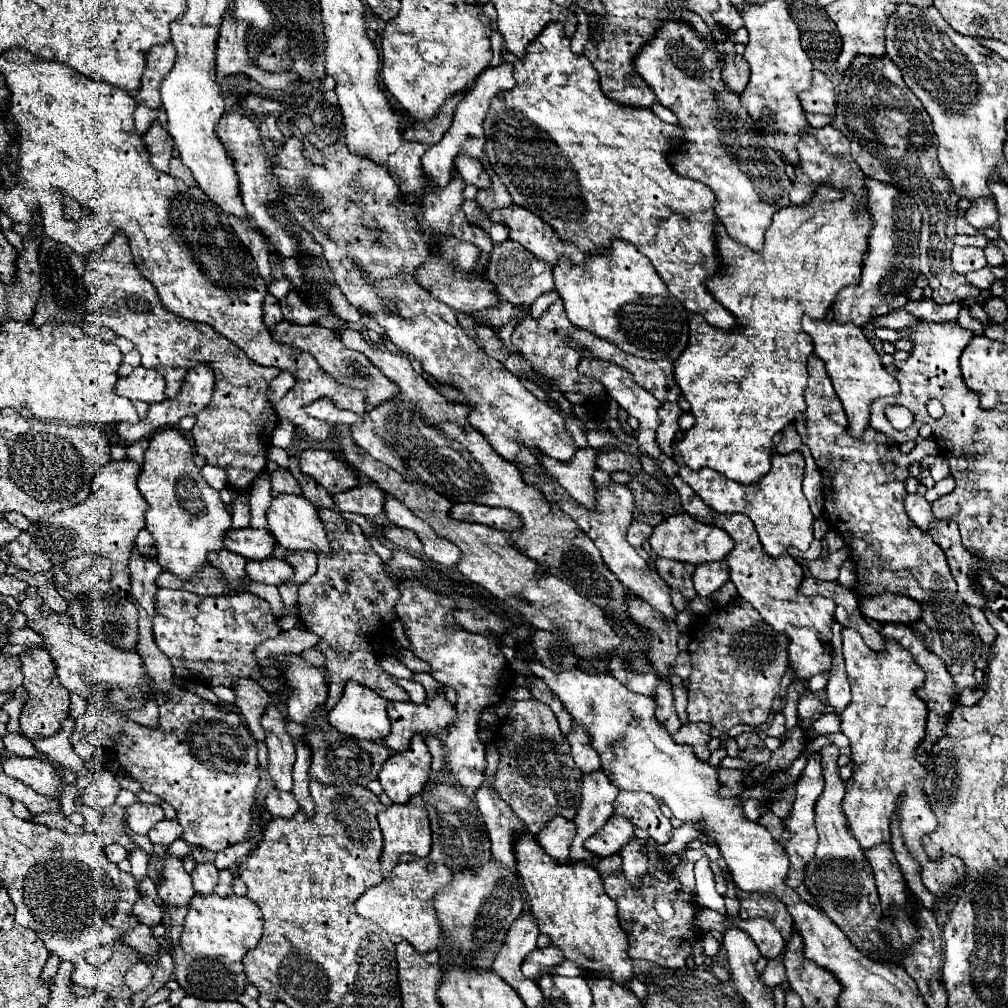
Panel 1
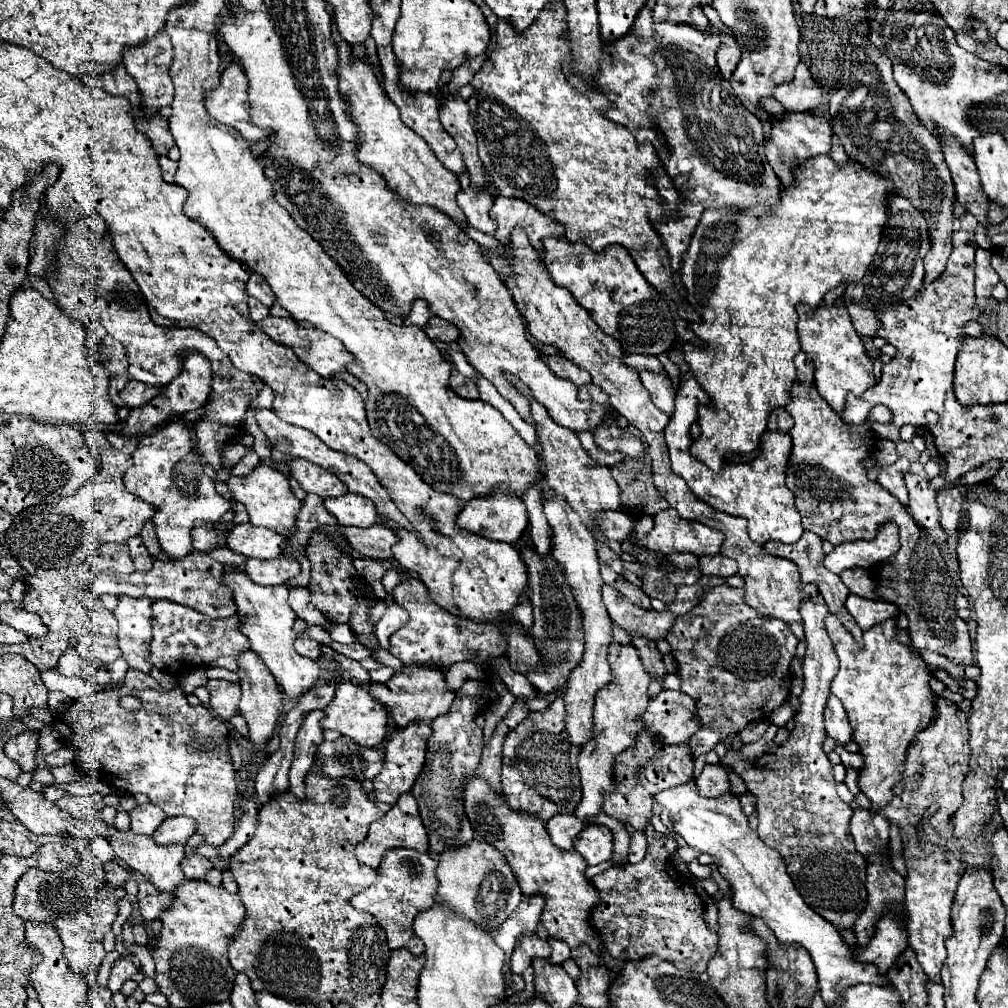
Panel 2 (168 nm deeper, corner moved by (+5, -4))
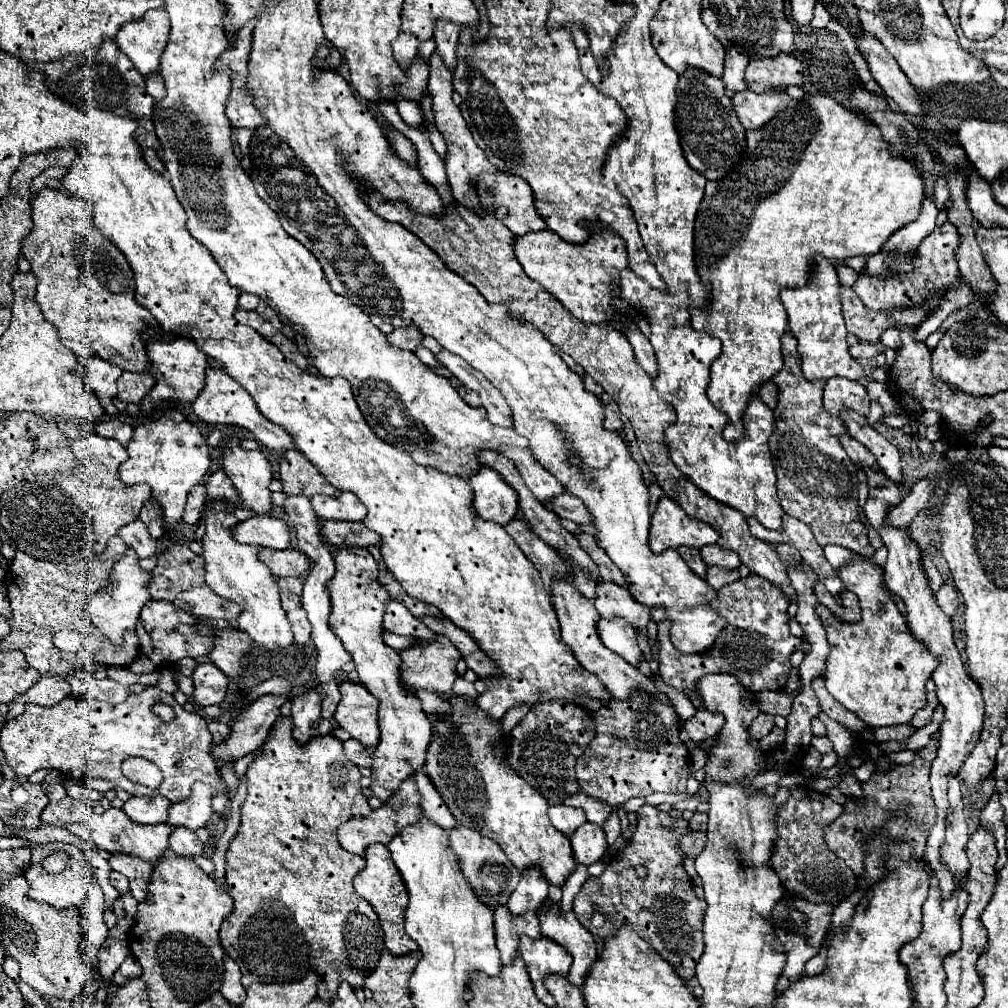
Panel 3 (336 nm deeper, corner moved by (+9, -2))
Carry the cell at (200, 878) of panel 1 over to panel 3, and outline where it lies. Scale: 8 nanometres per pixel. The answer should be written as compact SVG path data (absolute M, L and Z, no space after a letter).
M182 826L182 828L176 828L172 832L170 850L176 856L192 858L192 856L200 856L202 854L202 842L196 838L196 834L192 830L184 830L184 826Z

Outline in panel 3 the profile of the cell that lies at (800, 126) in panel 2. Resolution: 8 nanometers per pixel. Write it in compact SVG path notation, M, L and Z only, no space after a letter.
M752 90L736 92L732 96L734 110L746 130L758 130L776 118L786 108L796 108L796 100L784 94L756 94Z

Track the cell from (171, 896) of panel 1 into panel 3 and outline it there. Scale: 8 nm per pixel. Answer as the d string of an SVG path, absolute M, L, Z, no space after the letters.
M108 808L100 816L94 814L90 822L84 822L84 824L78 824L78 826L68 826L68 830L72 830L74 834L78 834L86 842L94 842L98 848L108 850L110 854L138 856L138 858L150 862L152 866L166 854L166 850L168 850L168 838L172 834L172 826L166 826L166 824L160 824L160 826L136 826L136 822L132 822L118 808Z

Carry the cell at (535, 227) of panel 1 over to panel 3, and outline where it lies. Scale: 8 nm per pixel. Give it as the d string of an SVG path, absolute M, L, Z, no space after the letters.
M496 172L494 176L486 176L488 182L484 188L492 190L492 204L506 206L508 216L504 224L516 234L522 236L530 230L546 230L544 218L538 214L534 206L534 194L530 186L522 178L512 178L510 174Z

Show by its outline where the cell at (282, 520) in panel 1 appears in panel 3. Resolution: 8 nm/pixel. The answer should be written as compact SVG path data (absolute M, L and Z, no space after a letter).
M238 436L228 438L224 446L224 472L232 480L238 496L240 496L240 506L254 516L270 516L272 514L272 492L270 492L270 482L274 480L274 470L268 462L268 458L260 450L244 450L240 446Z

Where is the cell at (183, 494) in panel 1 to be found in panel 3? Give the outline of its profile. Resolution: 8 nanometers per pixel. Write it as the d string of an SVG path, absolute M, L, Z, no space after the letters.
M166 410L156 420L134 428L134 436L128 444L128 454L130 458L118 468L120 480L128 486L148 484L152 488L152 498L156 498L158 506L162 508L164 530L176 528L182 518L188 492L194 486L204 484L204 474L210 468L206 438L178 410Z

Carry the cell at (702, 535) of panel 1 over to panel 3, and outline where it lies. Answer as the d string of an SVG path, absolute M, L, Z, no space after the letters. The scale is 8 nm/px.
M662 496L650 522L650 550L660 554L668 548L702 548L716 544L718 534L712 526L688 516L672 498Z

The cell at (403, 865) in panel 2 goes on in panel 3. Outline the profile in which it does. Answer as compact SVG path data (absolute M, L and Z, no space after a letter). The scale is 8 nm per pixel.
M372 844L372 846L368 846L364 860L366 860L366 868L354 878L354 890L378 914L382 930L384 930L384 944L386 944L386 948L394 956L416 952L418 944L404 930L404 910L408 906L408 890L406 890L406 884L404 884L404 880L402 880L402 876L398 872L396 864L392 862L388 846L384 846L384 844Z

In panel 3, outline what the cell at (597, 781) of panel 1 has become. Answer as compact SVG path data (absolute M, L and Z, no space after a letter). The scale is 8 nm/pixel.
M600 618L598 634L606 648L610 648L618 656L622 656L630 666L638 666L642 652L638 648L636 634L634 634L632 626L628 626L628 622L624 622L622 618L616 618L616 620Z

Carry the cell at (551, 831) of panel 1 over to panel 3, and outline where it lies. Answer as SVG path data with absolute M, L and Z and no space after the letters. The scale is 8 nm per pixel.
M558 804L558 806L550 806L548 808L548 818L552 822L552 826L556 830L560 830L564 836L572 836L574 830L578 826L582 826L586 822L586 816L580 808L570 808L566 804Z

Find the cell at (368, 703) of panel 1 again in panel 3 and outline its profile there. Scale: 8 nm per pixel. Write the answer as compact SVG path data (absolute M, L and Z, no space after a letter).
M358 682L340 684L342 700L334 712L334 720L340 728L350 732L362 746L372 748L378 744L378 700Z

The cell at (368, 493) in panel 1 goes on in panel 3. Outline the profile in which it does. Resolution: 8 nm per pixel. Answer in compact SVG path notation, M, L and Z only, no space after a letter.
M342 492L336 498L330 496L314 496L312 508L318 518L322 520L346 520L346 522L360 522L366 518L366 506L356 498L352 492Z

